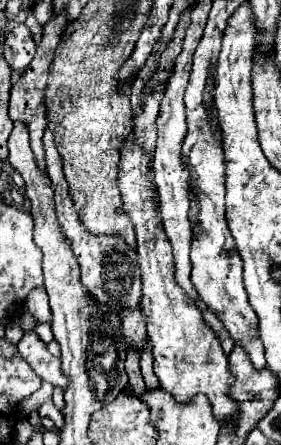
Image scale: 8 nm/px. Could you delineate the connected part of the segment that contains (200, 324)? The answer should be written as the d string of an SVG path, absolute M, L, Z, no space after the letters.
M126 141L122 147L120 159L120 173L118 173L118 187L122 193L122 209L128 219L134 223L136 239L138 239L138 263L142 271L142 303L140 311L146 321L148 339L152 343L154 355L154 373L160 381L160 387L170 393L176 401L186 403L192 401L198 393L204 393L214 409L214 417L218 421L238 419L238 403L230 397L230 387L234 383L234 375L230 371L230 363L226 353L220 347L214 331L204 323L200 309L192 303L184 291L180 291L178 283L174 281L174 267L172 267L172 249L168 237L162 231L160 215L154 207L158 195L150 181L144 177L148 171L150 157L144 153L142 147Z

